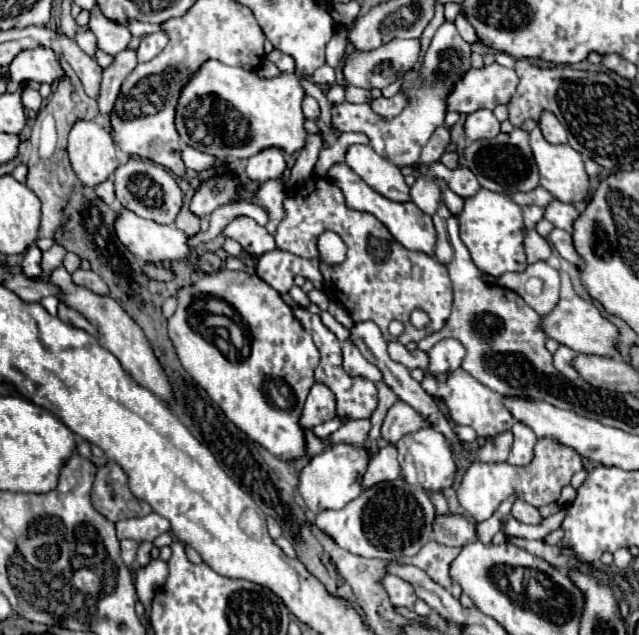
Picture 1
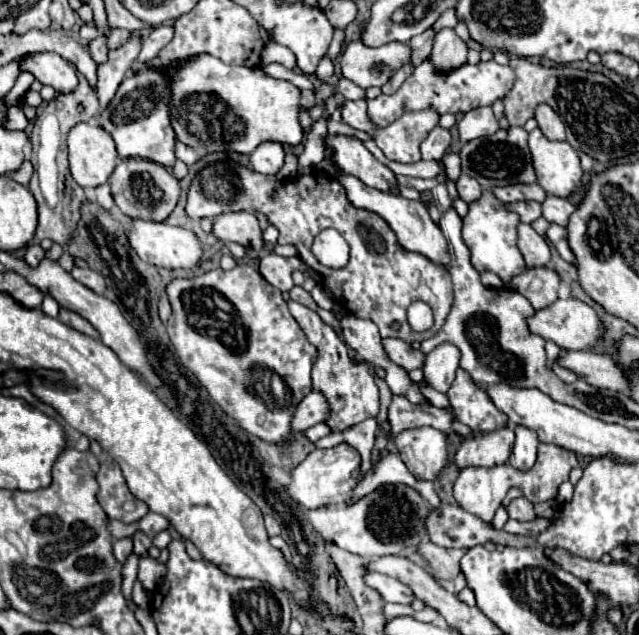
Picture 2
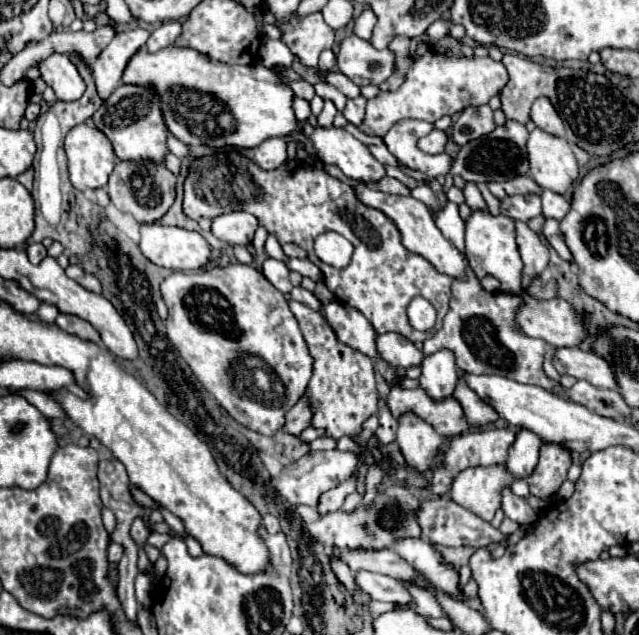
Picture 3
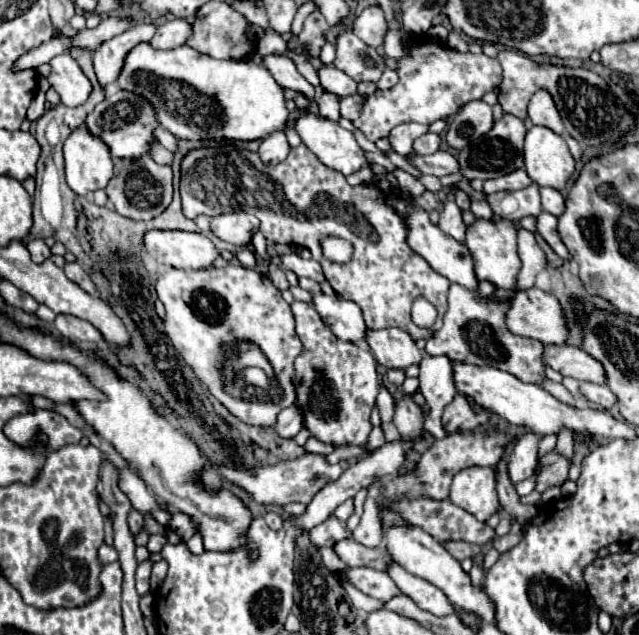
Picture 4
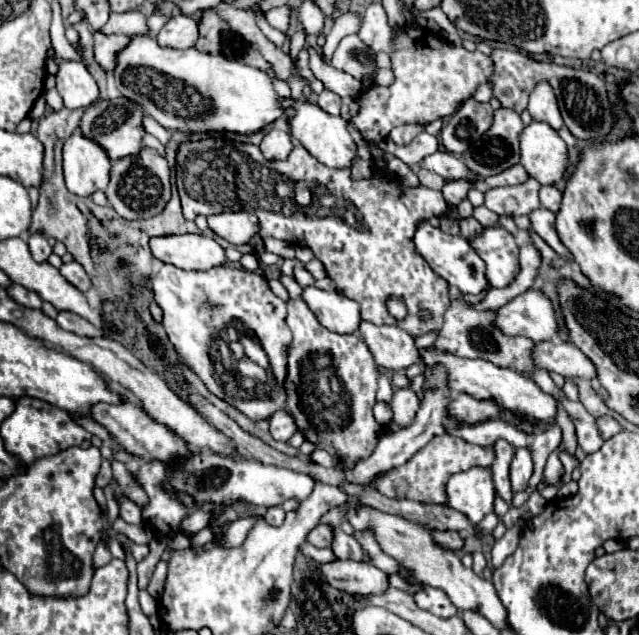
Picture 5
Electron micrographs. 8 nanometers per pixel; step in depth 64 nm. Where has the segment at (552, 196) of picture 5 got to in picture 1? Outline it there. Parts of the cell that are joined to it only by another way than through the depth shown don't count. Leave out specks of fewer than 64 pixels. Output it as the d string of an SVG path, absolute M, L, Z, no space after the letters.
M554 200L544 212L546 220L550 220L556 228L562 228L566 232L572 232L572 224L578 216L580 216L580 212L572 204L564 204L558 200Z

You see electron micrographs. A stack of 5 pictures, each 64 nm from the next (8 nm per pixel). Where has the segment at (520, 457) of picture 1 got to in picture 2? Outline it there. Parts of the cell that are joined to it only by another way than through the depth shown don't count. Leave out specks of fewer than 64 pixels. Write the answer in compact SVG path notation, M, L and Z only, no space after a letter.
M514 426L516 442L510 454L508 464L518 470L530 470L536 462L536 448L538 448L538 436L534 430L526 426Z

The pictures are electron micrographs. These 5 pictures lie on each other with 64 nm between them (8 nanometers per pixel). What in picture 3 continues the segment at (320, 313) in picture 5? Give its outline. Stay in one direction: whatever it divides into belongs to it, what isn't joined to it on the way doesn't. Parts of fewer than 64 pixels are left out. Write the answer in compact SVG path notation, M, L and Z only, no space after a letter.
M332 300L324 306L324 318L336 332L338 340L370 356L372 360L380 358L376 350L378 332L374 332L374 326L356 308L342 304L340 300Z

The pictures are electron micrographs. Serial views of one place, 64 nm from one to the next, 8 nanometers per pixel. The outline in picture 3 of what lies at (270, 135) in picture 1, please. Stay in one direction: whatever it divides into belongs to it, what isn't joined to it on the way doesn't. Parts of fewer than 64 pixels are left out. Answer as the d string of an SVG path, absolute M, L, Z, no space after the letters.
M144 48L138 50L132 60L128 62L122 80L126 84L142 84L154 86L162 100L162 112L168 130L188 146L210 146L210 148L256 148L260 142L268 138L294 138L298 130L298 122L294 116L294 92L288 84L284 84L272 70L264 68L262 64L250 66L230 66L218 62L206 54L200 54L190 48L164 48L156 54L146 52Z

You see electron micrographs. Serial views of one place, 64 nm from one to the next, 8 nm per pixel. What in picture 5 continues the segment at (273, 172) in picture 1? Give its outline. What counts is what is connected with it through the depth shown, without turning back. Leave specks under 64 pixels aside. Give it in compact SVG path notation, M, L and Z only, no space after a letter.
M272 128L264 136L264 140L260 144L260 150L262 150L264 158L268 158L268 160L286 160L286 156L292 150L292 142L290 142L288 132L278 130L278 128Z

